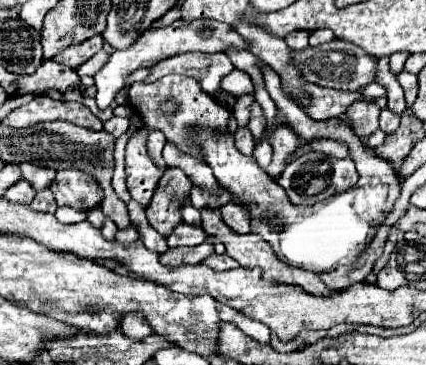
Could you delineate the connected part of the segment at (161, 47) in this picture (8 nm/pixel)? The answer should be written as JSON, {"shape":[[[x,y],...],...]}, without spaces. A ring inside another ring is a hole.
{"shape":[[[177,20],[171,26],[157,26],[149,28],[129,50],[115,50],[109,62],[95,74],[95,86],[97,86],[97,106],[101,110],[109,108],[109,104],[115,100],[115,94],[125,86],[125,76],[137,68],[149,68],[161,60],[167,60],[177,54],[185,52],[203,52],[203,54],[215,54],[215,52],[229,52],[229,50],[247,50],[247,40],[235,32],[233,26],[217,20]]]}

